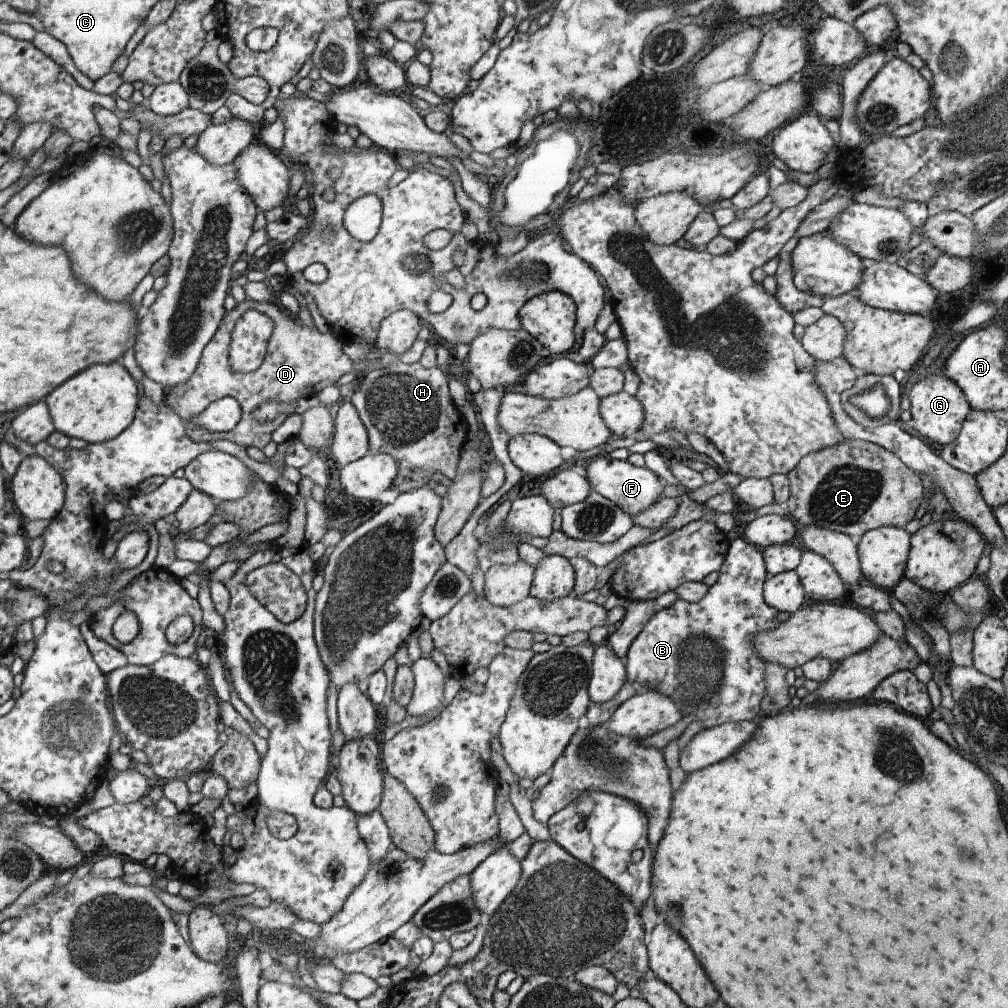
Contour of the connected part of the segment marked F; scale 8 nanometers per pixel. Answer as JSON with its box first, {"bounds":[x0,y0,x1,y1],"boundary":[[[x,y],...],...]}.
{"bounds":[581,455,664,517],"boundary":[[[598,455],[590,464],[585,462],[581,470],[590,480],[594,491],[614,502],[630,517],[644,512],[646,508],[650,508],[654,502],[658,502],[664,496],[662,482],[658,482],[658,476],[654,472],[650,472],[647,467],[636,468],[627,460],[616,460],[610,455]]]}

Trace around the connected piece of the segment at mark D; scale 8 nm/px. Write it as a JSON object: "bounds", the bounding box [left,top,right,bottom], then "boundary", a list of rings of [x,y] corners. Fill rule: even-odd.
{"bounds":[165,299,356,450],"boundary":[[[250,299],[238,303],[238,306],[228,312],[219,331],[212,338],[211,343],[203,350],[199,367],[192,374],[188,382],[174,386],[165,394],[165,405],[174,410],[183,420],[188,420],[187,434],[192,440],[217,441],[226,439],[240,446],[257,447],[263,450],[272,442],[272,434],[280,428],[288,418],[288,414],[278,414],[268,422],[258,422],[255,412],[264,402],[280,402],[290,404],[298,402],[300,398],[310,398],[329,386],[336,386],[341,376],[348,372],[356,373],[356,364],[343,352],[342,343],[332,333],[322,333],[316,328],[311,328],[293,316],[287,310],[280,310],[276,303],[255,302]],[[248,310],[256,310],[266,314],[274,324],[262,365],[253,372],[235,372],[230,368],[227,353],[231,342],[231,334],[237,319]],[[222,397],[234,398],[241,407],[241,420],[234,430],[224,433],[206,432],[203,426],[197,427],[194,418],[202,410],[207,409],[212,402]]]}

